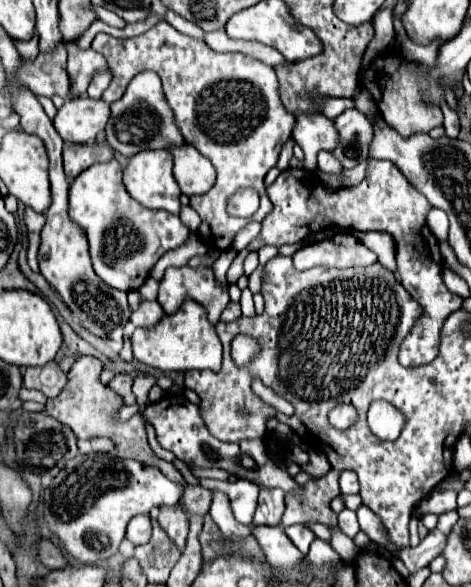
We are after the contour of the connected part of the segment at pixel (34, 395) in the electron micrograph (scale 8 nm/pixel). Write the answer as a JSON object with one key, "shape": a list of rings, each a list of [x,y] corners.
{"shape":[[[26,387],[21,388],[20,399],[22,399],[22,401],[38,401],[38,403],[42,403],[42,405],[48,401],[44,393],[40,393],[40,391],[36,391],[36,389],[26,389]]]}

